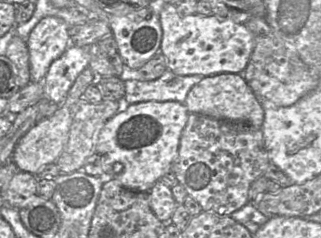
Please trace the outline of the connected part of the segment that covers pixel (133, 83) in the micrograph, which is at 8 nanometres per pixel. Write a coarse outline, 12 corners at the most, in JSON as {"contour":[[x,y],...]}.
{"contour":[[168,68],[153,81],[124,80],[128,105],[148,101],[185,104],[202,75],[178,76]]}

